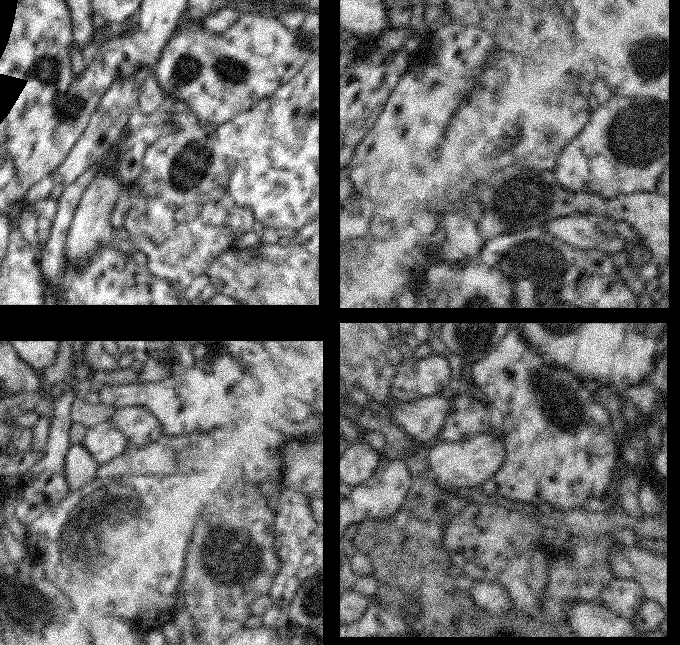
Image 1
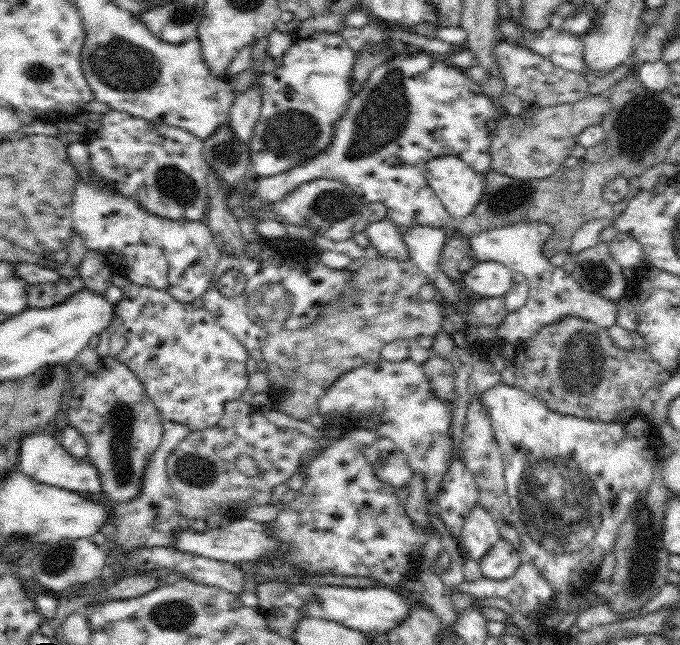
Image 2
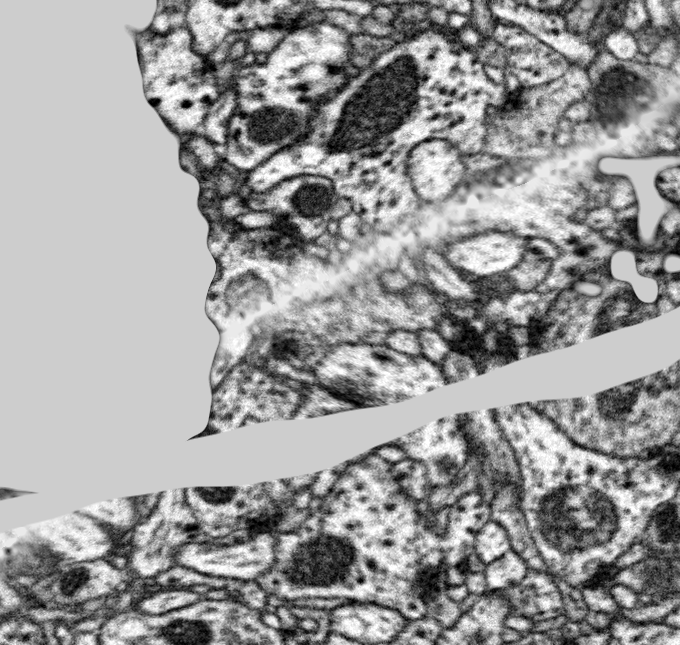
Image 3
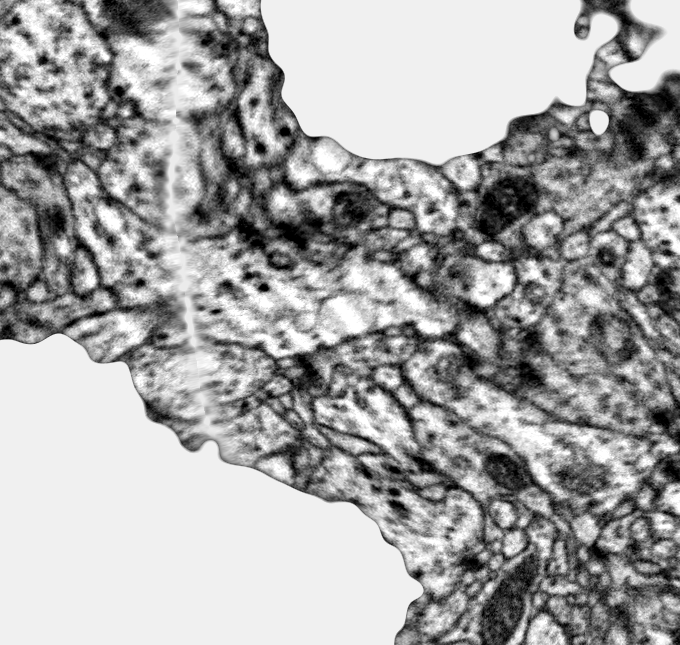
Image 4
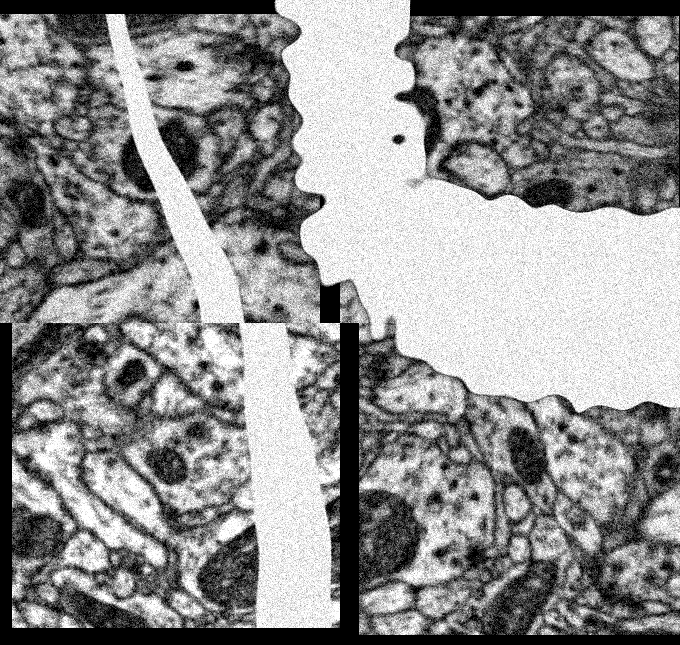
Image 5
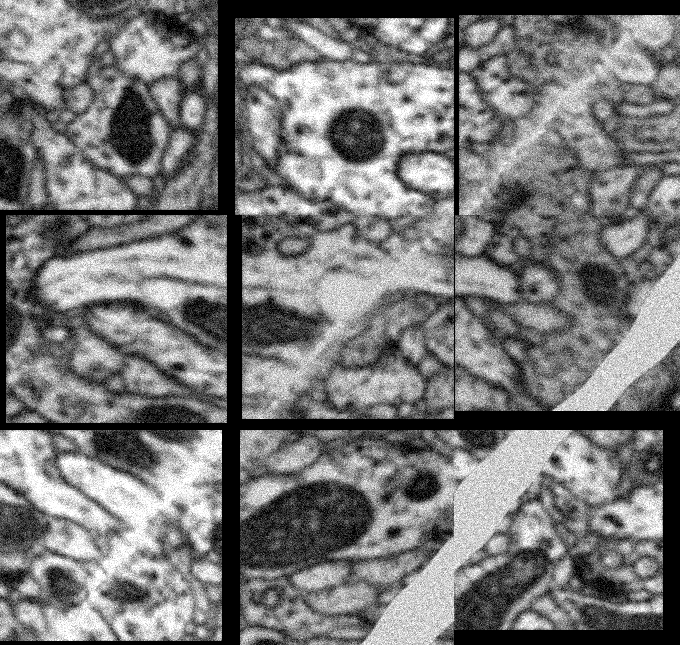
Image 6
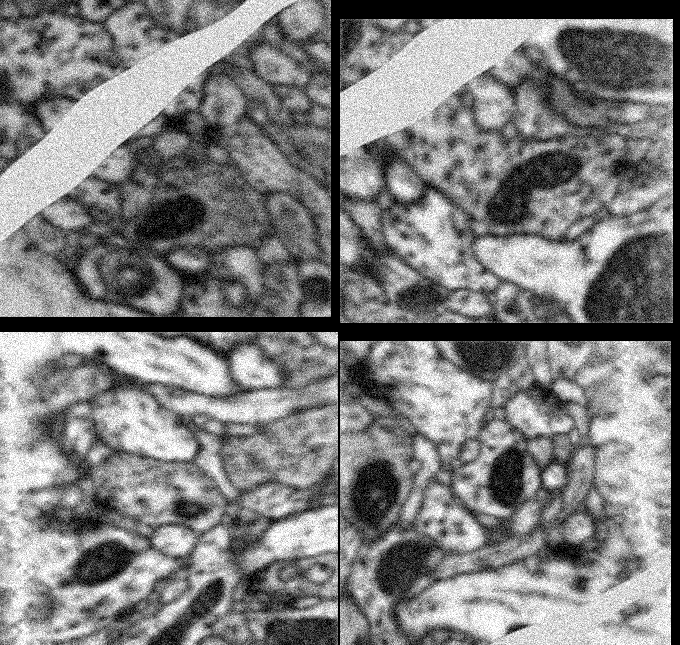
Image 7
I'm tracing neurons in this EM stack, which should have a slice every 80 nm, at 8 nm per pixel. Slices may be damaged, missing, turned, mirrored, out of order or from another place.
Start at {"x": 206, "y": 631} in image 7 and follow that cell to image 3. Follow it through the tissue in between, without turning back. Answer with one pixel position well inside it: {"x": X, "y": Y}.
{"x": 472, "y": 644}

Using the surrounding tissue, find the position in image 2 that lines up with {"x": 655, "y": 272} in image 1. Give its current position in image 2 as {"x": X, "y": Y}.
{"x": 273, "y": 25}

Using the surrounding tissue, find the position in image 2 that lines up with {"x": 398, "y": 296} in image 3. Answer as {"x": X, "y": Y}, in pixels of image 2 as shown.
{"x": 411, "y": 313}

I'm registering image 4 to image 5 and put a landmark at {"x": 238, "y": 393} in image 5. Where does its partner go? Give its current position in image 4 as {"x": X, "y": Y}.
{"x": 230, "y": 388}

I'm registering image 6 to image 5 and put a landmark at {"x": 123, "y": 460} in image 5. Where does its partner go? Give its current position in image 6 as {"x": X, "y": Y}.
{"x": 89, "y": 453}

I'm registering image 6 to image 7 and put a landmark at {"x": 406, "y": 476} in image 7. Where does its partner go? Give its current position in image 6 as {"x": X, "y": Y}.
{"x": 26, "y": 138}

